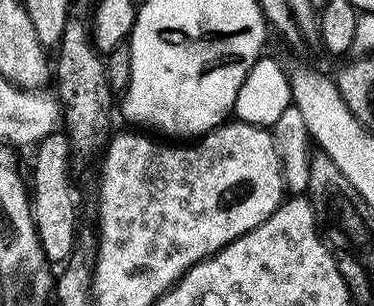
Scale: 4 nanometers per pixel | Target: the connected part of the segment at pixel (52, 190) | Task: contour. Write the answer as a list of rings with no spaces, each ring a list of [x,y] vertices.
[[[52,132],[37,144],[35,151],[32,183],[30,182],[35,233],[41,243],[43,258],[49,264],[52,262],[62,265],[73,256],[76,249],[76,211],[69,179],[70,173],[72,174],[70,139],[65,132]]]

